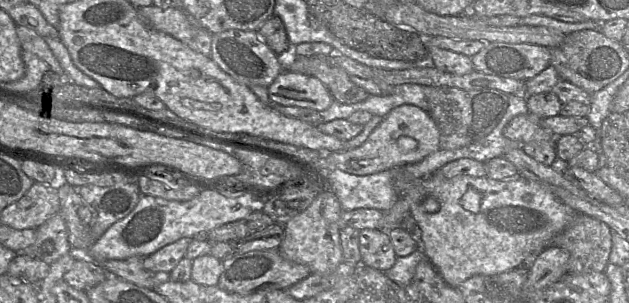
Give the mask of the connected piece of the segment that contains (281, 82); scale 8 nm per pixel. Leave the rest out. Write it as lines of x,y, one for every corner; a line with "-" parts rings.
282,71
267,89
273,106
296,106
320,112
334,101
319,79
291,71

